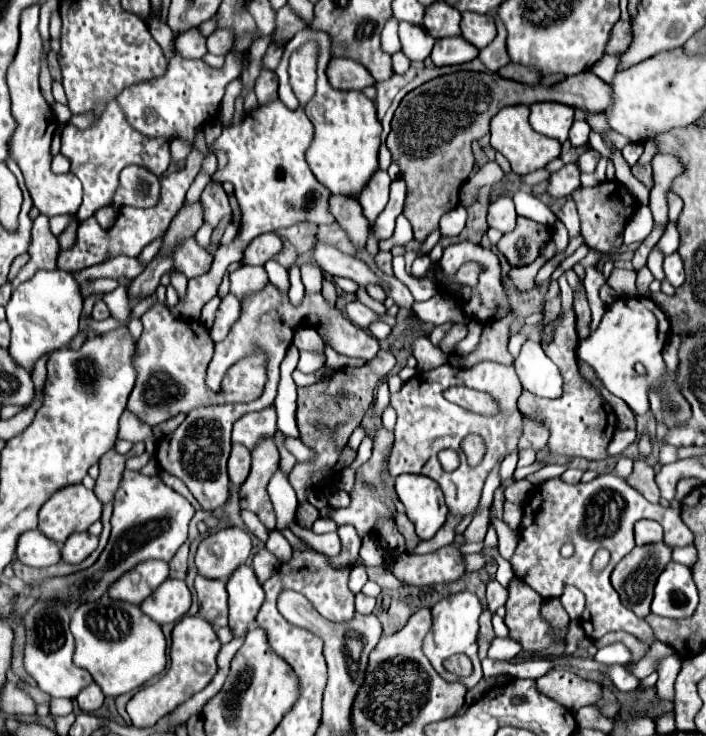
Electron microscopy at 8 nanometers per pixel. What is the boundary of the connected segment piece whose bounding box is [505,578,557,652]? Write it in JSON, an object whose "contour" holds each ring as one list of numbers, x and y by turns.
{"contour":[[513,578,513,582,509,584,509,598,505,604,505,624,509,628,509,636,517,640,527,652,539,652,557,644,549,636,547,622,539,614,541,602,543,598,535,590,527,588,527,584]]}

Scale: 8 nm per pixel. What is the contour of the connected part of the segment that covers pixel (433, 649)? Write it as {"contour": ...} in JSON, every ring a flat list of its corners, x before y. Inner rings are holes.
{"contour":[[473,594,447,596,447,598,443,598,441,602,437,602,431,608,433,626,431,626,431,632,427,632,427,636,423,640,423,654,429,658,431,666,437,670,437,674,443,676,447,682,461,682,467,688,473,688,483,678,481,662,479,662,479,656,477,656,477,630,479,630,479,624,477,624,479,616,477,614,481,614,481,612,483,612,481,602],[453,654,465,654,465,656,471,658,471,662,473,662,473,676,469,676,469,678,457,678,455,674,447,672,443,668,443,660,449,658,449,656,453,656]]}

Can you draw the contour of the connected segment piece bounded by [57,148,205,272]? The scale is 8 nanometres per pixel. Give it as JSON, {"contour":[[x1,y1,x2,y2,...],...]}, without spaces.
{"contour":[[195,148,195,158,187,158,183,170,171,172,171,174,165,174,165,176,159,178,161,194,159,194,159,202,153,208,121,208,111,230,103,230,93,216,91,216,91,220,83,220,79,224,79,230,77,230,75,246,71,250,65,250,65,252,59,254,57,268,65,270,65,272,79,272,83,268,89,268,93,264,103,262,105,258,113,258,117,254,139,256,139,252,147,244,151,244,153,240,157,240,159,236,165,234,171,218,179,212,181,204,185,202,185,194,187,194,189,186,193,184,195,176,199,174,199,170,201,170,203,158,205,158,205,154]]}

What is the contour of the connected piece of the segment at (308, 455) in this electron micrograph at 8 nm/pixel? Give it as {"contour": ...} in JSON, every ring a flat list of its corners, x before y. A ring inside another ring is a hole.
{"contour":[[285,436,285,446,289,446,289,450,293,452,293,456,295,456,299,462,305,462,305,460,311,460,311,458,313,458,313,450,309,450,299,438,289,438,289,436]]}

